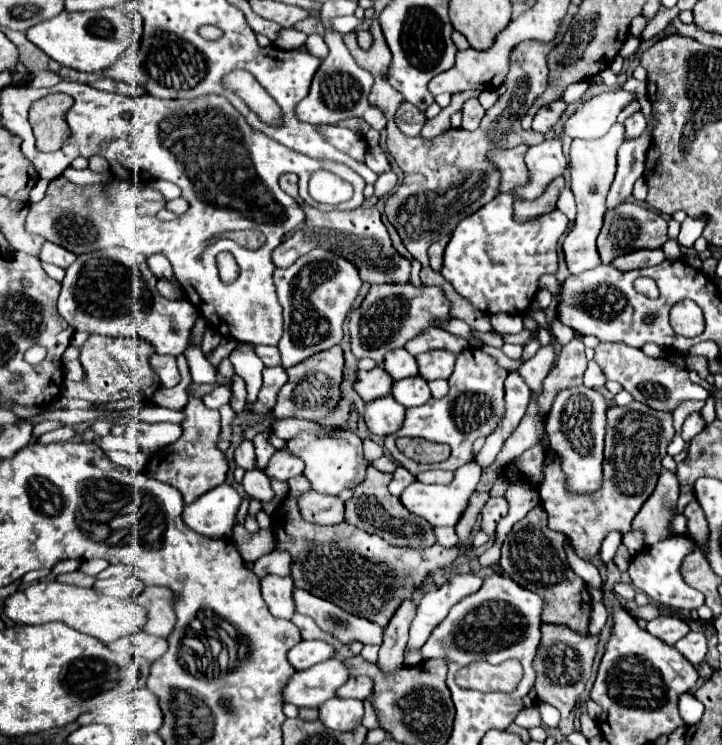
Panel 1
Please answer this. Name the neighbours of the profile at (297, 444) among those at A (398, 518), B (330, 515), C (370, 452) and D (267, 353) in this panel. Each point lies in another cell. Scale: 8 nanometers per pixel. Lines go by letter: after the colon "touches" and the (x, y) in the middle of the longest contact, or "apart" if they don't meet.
A: touches (364, 476)
B: touches (323, 494)
C: touches (363, 453)
D: apart

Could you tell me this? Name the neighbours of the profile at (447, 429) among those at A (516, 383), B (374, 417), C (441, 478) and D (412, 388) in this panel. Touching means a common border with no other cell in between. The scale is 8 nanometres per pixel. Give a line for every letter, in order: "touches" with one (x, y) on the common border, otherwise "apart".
A: touches (503, 406)
B: touches (399, 427)
C: touches (443, 469)
D: touches (420, 404)

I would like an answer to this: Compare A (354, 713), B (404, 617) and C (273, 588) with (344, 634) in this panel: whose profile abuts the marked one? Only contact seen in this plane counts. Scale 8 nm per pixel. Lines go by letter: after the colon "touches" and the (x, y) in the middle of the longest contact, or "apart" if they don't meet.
A: apart
B: touches (382, 637)
C: touches (294, 600)

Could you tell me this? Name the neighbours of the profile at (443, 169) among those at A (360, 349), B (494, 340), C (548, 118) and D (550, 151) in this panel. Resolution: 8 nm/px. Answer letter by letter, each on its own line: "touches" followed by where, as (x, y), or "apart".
A: touches (444, 295)
B: touches (482, 331)
C: touches (536, 132)
D: touches (536, 144)

